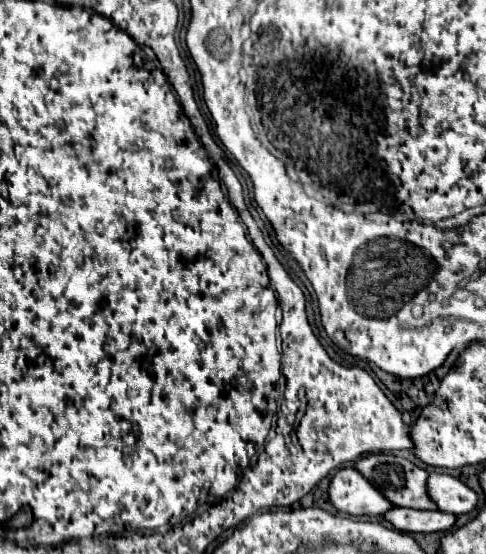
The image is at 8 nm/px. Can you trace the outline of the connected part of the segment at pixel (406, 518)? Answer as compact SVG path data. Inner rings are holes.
M393 508L385 518L403 532L445 532L449 530L457 516L441 510L413 510L413 508Z

